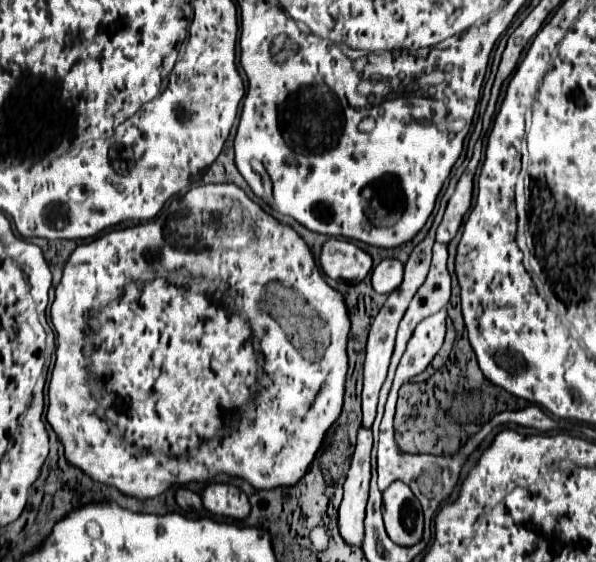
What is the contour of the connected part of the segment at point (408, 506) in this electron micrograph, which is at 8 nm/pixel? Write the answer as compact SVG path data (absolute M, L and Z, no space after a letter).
M391 482L383 490L383 520L389 538L399 546L413 546L423 534L421 504L403 482Z

